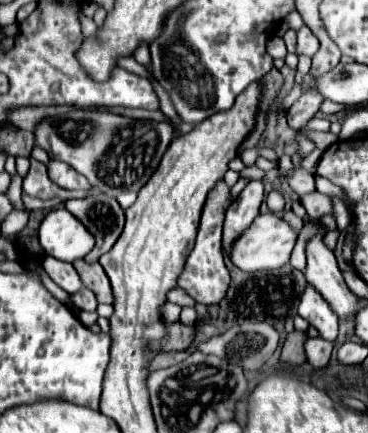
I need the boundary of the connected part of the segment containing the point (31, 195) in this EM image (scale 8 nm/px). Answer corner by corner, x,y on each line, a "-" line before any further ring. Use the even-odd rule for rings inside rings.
31,160
31,168
23,178
23,204
27,210
57,208
69,198
85,198
89,192
69,192
59,188
47,174
47,166

